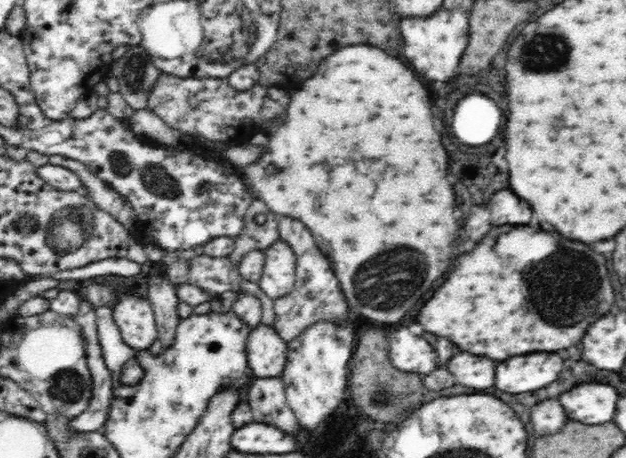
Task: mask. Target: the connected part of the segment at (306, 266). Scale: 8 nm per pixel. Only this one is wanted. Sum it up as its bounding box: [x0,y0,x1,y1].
[273,215,349,343]

